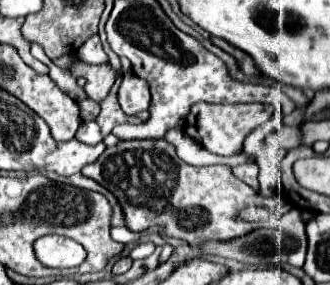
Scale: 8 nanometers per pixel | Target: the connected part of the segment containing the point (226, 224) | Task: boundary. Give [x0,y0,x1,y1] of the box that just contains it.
[81,139,277,247]

